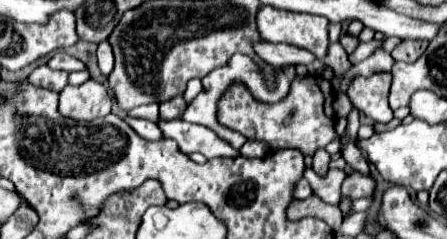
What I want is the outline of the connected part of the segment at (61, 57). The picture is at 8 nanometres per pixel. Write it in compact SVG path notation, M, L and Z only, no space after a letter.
M59 51L59 53L55 53L51 59L49 59L49 63L47 63L51 69L63 69L63 71L81 71L81 69L85 69L85 63L83 61L79 61L77 57L71 57L71 55L67 55L67 53L63 53L63 51Z

